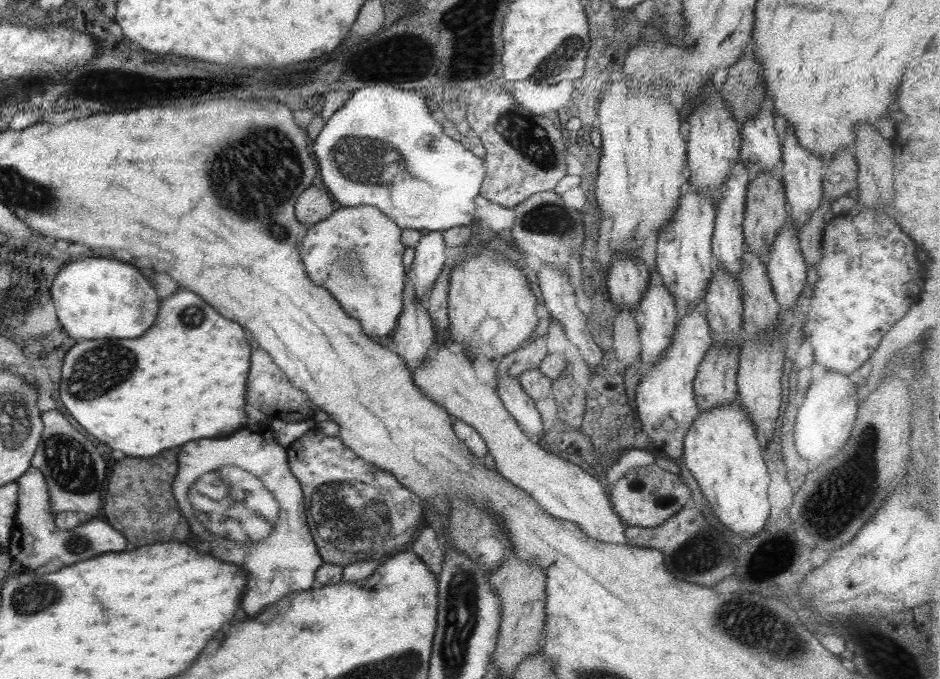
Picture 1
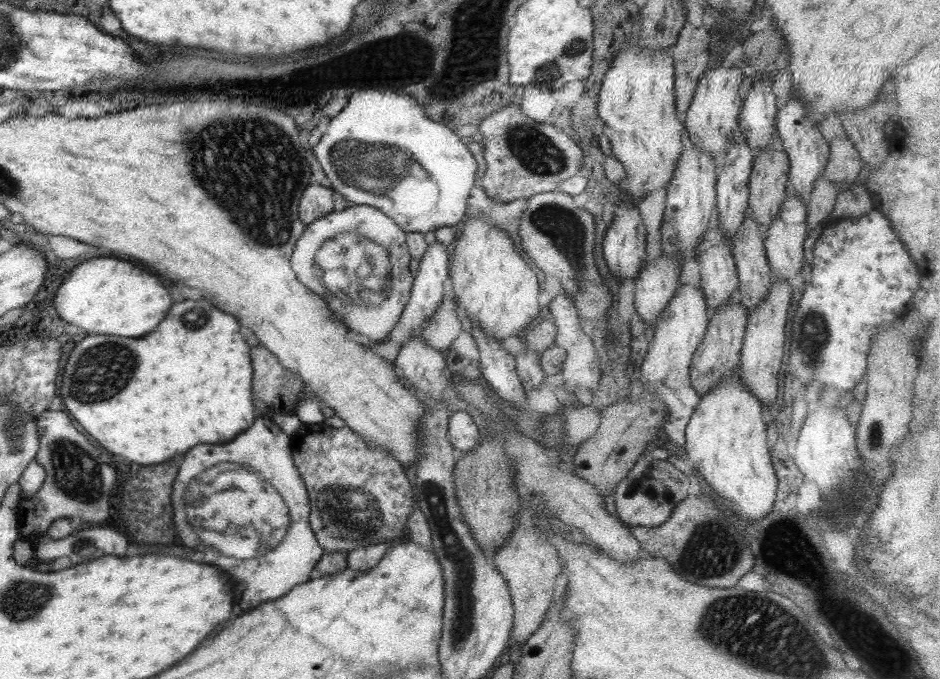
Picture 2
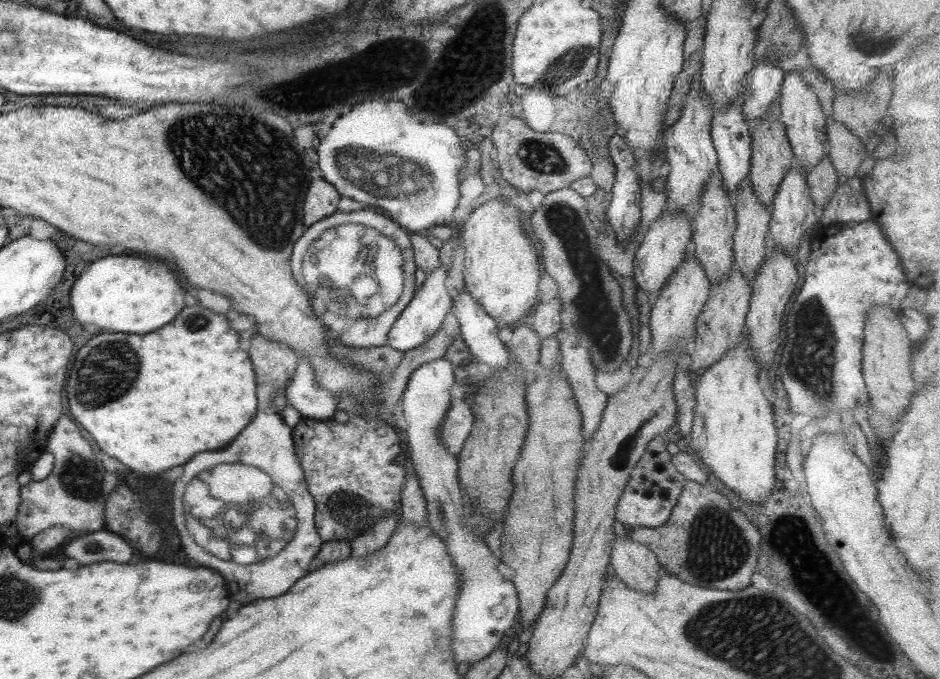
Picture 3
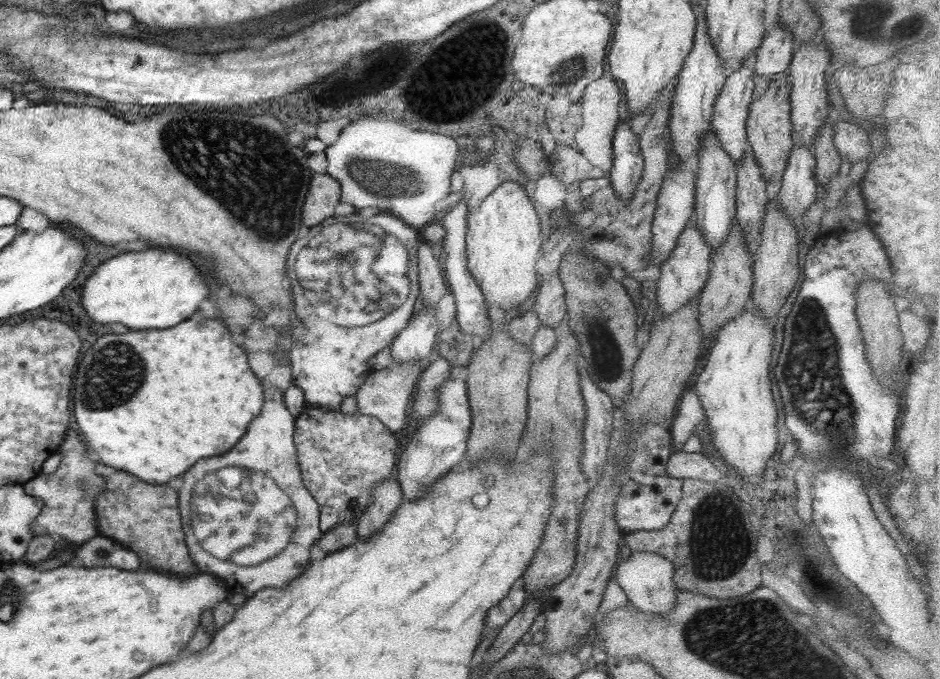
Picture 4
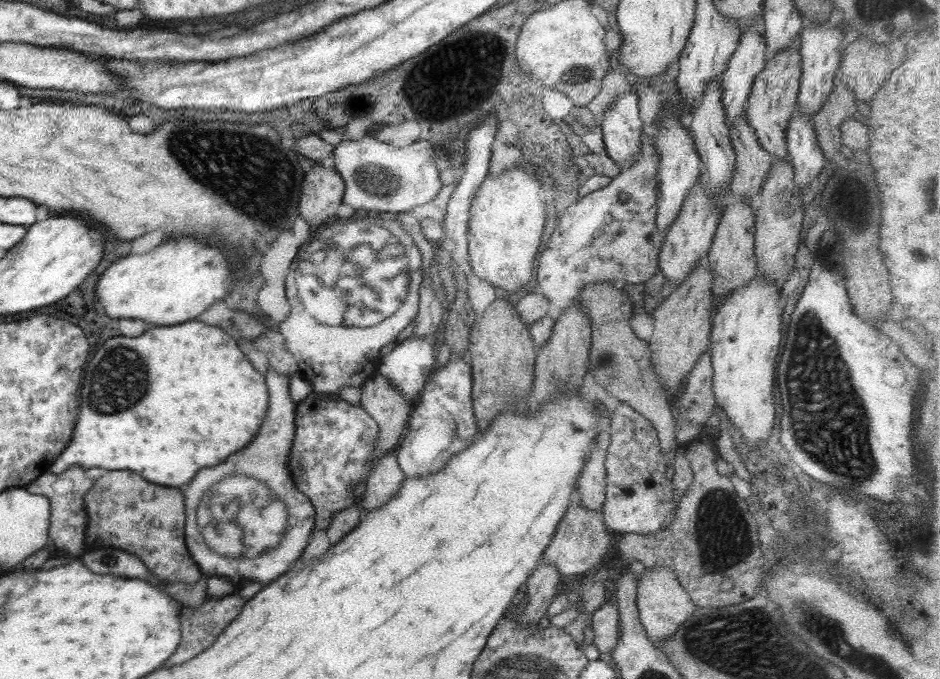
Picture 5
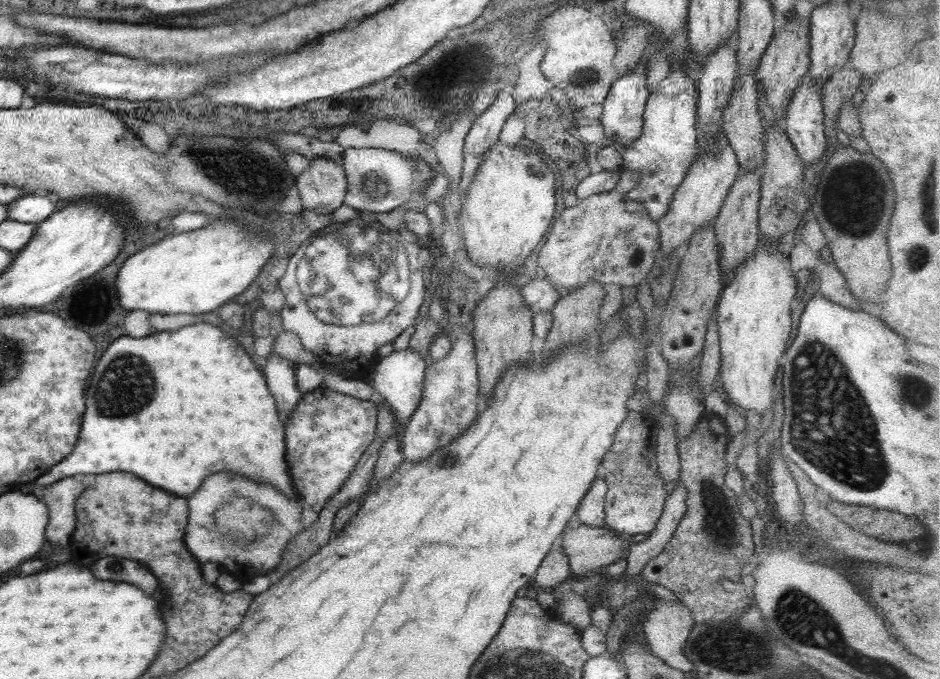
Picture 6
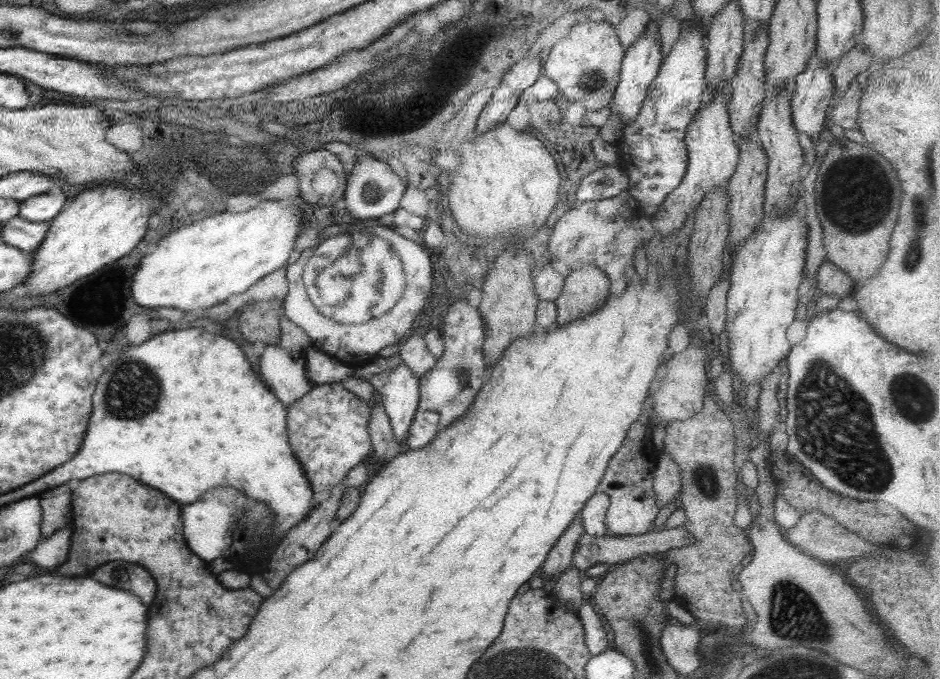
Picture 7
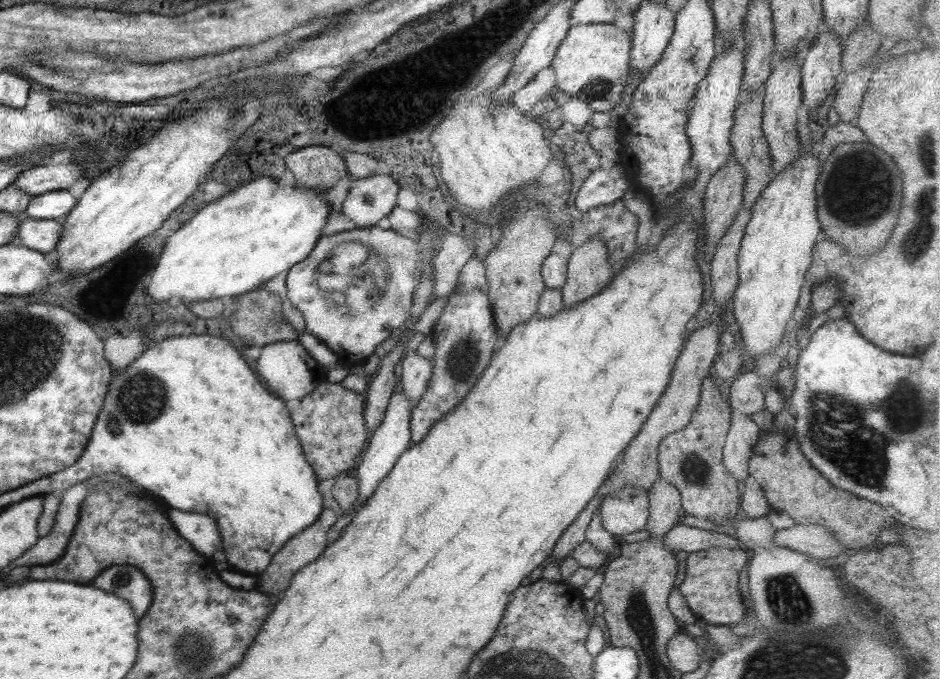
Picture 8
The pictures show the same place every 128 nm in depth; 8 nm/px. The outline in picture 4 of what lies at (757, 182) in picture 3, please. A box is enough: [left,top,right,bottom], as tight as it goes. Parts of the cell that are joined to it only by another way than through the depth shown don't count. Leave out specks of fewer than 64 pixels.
[745,72,794,182]

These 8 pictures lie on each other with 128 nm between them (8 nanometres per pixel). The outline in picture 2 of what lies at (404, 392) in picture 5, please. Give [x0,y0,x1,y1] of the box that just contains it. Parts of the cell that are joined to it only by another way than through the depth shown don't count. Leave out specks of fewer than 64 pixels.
[388,240,449,344]

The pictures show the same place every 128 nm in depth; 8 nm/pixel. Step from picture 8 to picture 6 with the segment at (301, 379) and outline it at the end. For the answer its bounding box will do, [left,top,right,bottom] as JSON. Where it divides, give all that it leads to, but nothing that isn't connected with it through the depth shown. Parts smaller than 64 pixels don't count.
[264,353,302,424]

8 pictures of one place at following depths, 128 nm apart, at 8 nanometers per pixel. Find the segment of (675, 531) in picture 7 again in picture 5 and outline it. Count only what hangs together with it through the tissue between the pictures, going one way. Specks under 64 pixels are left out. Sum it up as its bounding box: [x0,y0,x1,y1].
[539,490,615,576]

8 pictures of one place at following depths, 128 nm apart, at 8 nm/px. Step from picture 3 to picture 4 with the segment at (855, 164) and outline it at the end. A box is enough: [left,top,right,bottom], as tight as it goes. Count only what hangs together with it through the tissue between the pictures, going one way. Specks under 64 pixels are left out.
[831,121,871,165]

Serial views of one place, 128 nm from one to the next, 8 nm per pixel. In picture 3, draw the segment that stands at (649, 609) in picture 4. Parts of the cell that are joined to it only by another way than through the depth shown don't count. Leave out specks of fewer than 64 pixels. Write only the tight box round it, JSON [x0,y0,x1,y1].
[609,533,661,594]

